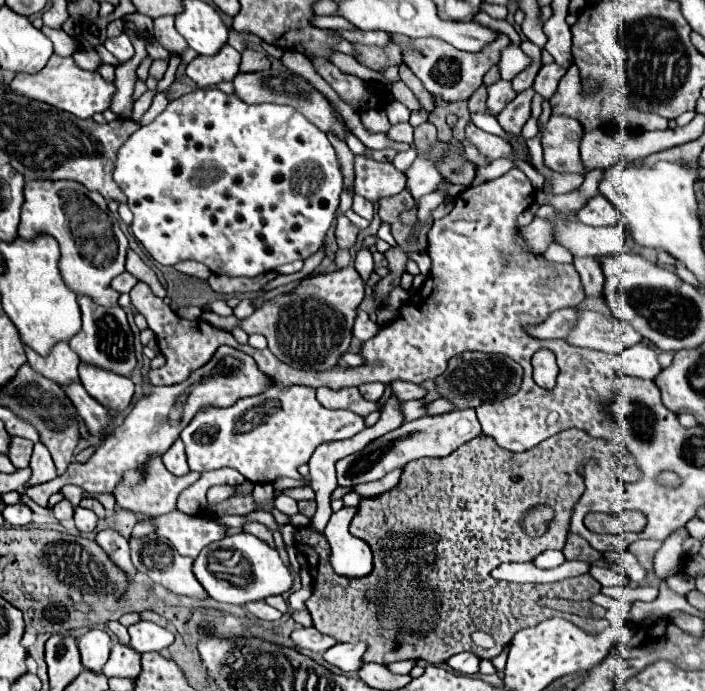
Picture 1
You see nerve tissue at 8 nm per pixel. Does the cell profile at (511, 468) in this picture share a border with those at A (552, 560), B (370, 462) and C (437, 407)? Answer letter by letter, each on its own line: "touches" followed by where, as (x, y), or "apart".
A: touches (546, 549)
B: touches (443, 456)
C: apart

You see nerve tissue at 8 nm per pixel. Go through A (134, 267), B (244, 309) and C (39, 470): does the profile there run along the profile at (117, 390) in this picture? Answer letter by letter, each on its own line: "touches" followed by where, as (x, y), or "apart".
A: apart
B: apart
C: apart

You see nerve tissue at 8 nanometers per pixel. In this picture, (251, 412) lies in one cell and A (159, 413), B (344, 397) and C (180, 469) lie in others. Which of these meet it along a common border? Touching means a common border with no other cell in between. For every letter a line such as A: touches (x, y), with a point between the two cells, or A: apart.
A: touches (220, 407)
B: touches (335, 409)
C: touches (185, 454)

